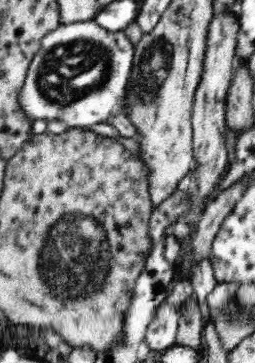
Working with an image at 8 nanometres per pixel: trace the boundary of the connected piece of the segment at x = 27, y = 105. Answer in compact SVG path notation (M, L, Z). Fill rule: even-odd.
M95 21L60 24L42 37L41 45L16 97L28 122L56 120L80 129L104 124L112 113L126 115L124 99L134 50L123 31L108 32Z

